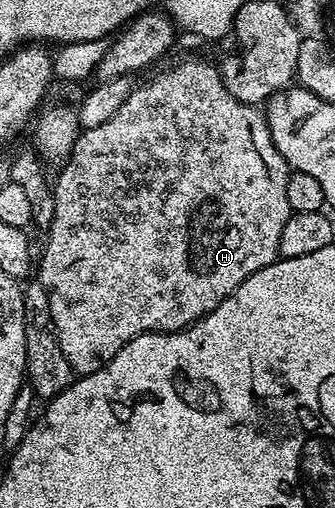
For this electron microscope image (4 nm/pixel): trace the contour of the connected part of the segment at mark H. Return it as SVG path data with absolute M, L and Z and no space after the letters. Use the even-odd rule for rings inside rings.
M182 60L156 73L142 85L134 86L127 100L107 121L95 128L87 128L79 135L64 166L66 169L52 184L54 219L48 227L50 237L46 240L40 279L50 296L52 322L60 348L71 364L71 370L78 376L100 370L109 360L116 358L118 351L128 341L140 334L179 332L182 328L189 328L216 310L216 306L220 306L220 302L224 302L224 298L228 298L228 294L232 294L240 282L279 259L280 234L284 234L284 222L288 222L291 213L288 206L288 178L292 169L280 150L276 150L265 115L255 105L240 102L228 94L217 63Z

